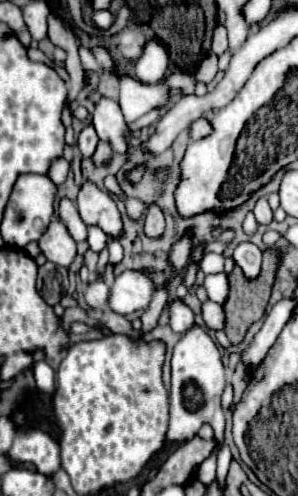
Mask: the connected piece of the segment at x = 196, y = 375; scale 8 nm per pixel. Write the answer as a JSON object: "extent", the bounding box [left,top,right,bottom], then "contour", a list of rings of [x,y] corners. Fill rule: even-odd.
{"extent":[168,327,226,445],"contour":[[[200,327],[184,333],[172,351],[172,391],[170,391],[170,427],[168,441],[190,441],[202,423],[210,423],[218,445],[224,437],[224,411],[220,407],[220,395],[226,387],[224,365],[216,343]]]}

